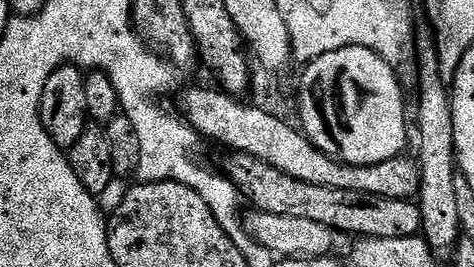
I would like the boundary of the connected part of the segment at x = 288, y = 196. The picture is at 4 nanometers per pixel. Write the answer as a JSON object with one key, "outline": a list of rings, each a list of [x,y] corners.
{"outline":[[[244,152],[228,155],[225,175],[237,186],[240,197],[258,211],[282,214],[289,218],[306,218],[308,222],[321,222],[337,234],[352,232],[352,237],[373,240],[392,240],[420,235],[423,223],[418,203],[409,200],[377,198],[373,194],[361,194],[353,190],[337,190],[325,186],[309,186],[309,182],[297,182],[289,174],[281,174],[269,162],[261,162]]]}

